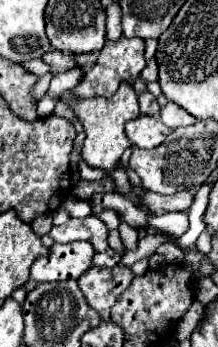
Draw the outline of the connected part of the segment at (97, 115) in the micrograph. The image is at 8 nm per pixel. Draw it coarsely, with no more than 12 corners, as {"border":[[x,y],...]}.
{"border":[[131,84],[111,98],[67,100],[85,130],[83,160],[113,170],[137,118]]}

